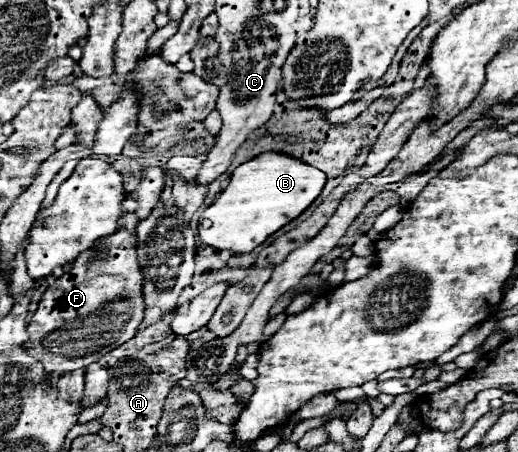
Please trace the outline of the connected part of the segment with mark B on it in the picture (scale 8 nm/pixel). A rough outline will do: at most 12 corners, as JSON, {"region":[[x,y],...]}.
{"region":[[280,151],[238,165],[200,215],[204,245],[250,253],[326,175]]}

